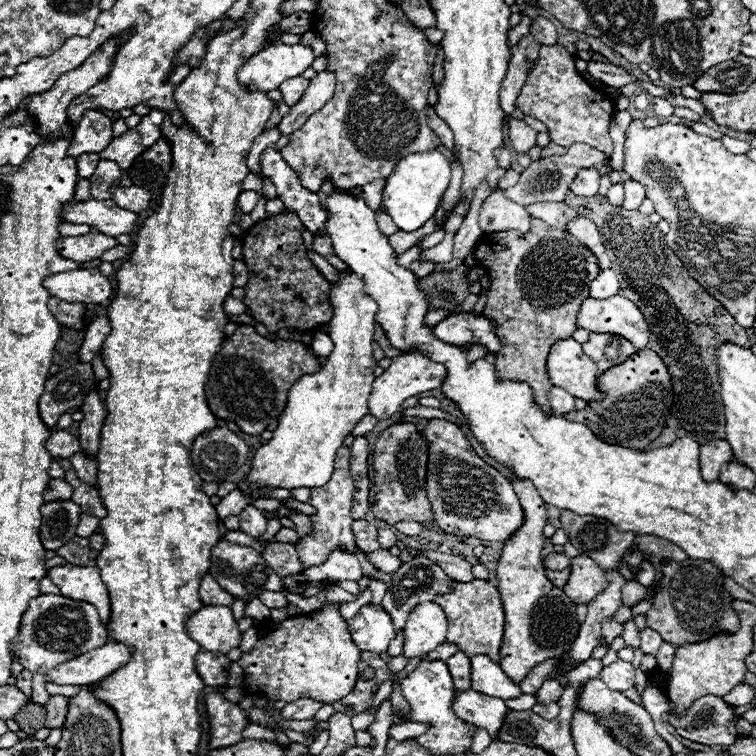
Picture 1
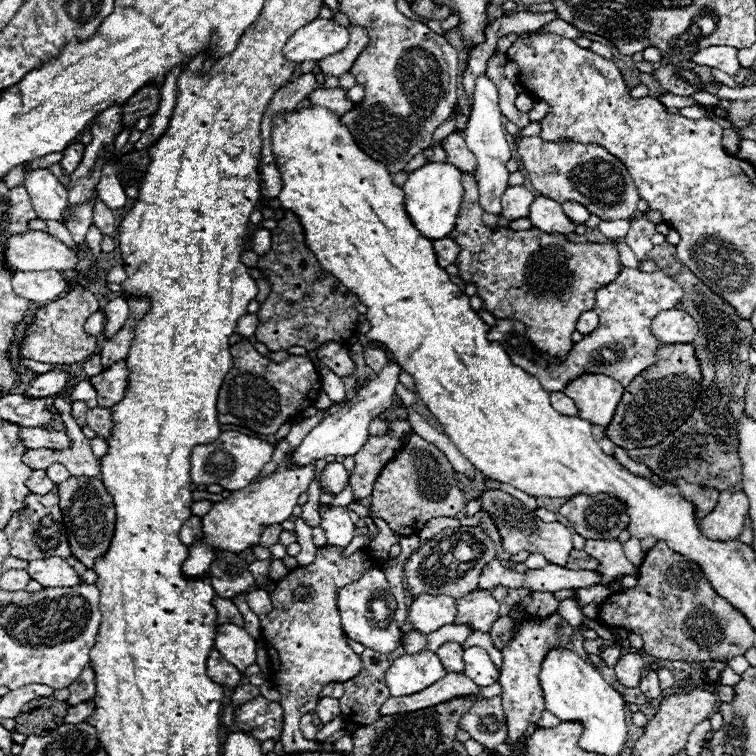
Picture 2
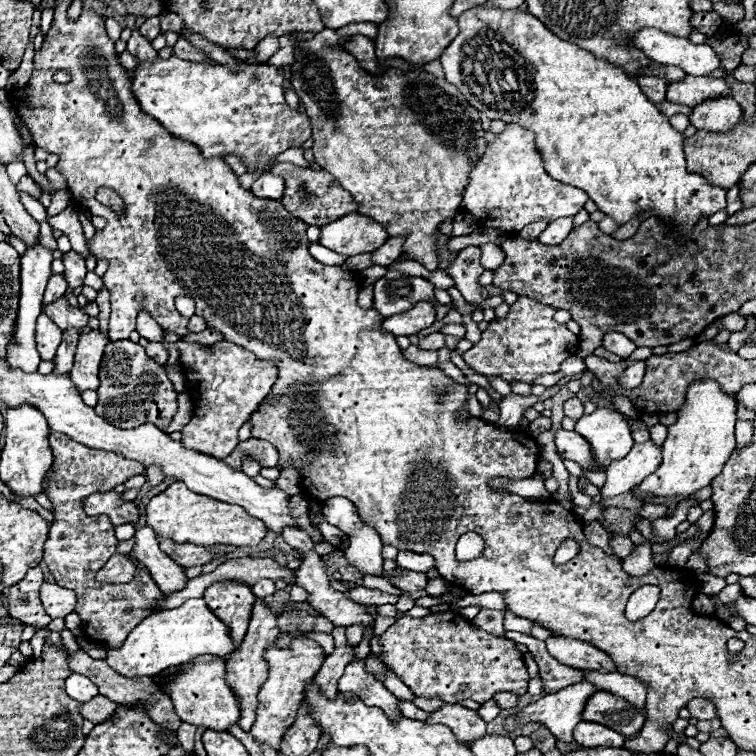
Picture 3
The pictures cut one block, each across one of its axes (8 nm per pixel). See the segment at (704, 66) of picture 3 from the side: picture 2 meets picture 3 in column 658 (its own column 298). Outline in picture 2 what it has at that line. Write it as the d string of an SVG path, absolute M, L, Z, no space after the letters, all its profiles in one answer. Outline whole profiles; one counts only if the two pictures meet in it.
M316 18L314 22L296 30L296 34L286 42L284 56L290 62L302 64L306 60L322 60L346 48L348 30L338 26L334 20Z

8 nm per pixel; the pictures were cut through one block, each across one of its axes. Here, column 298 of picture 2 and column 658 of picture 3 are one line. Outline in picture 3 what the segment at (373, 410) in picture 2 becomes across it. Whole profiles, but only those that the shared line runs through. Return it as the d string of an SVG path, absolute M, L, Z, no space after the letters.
M652 440L634 444L630 454L614 460L606 470L606 484L604 484L604 498L612 498L624 492L630 492L640 484L646 476L656 472L662 460L662 446L654 444Z

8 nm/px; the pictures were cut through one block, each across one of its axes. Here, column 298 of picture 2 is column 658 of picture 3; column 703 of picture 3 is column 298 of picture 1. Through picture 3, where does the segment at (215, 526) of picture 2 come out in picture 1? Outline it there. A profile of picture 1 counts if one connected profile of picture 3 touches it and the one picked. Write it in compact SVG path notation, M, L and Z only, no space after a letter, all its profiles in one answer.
M354 272L340 274L340 282L332 284L330 300L336 308L328 324L328 336L334 342L334 350L320 372L302 376L292 386L288 408L280 414L272 440L254 454L252 470L238 482L238 490L248 496L252 496L248 484L256 484L260 498L266 498L264 488L294 490L324 486L334 472L334 458L344 438L368 414L368 398L376 368L376 360L372 356L372 334L378 306L364 292L364 280Z

